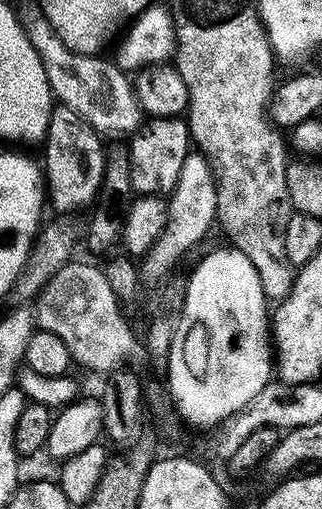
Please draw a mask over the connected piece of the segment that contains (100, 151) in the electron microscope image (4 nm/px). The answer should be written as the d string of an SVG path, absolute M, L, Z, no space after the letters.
M55 104L50 110L48 131L41 146L43 157L40 165L44 170L44 185L48 190L48 205L55 209L58 215L74 215L77 209L90 205L94 196L99 196L102 180L106 170L107 146L101 133L97 133L91 125L72 107Z

